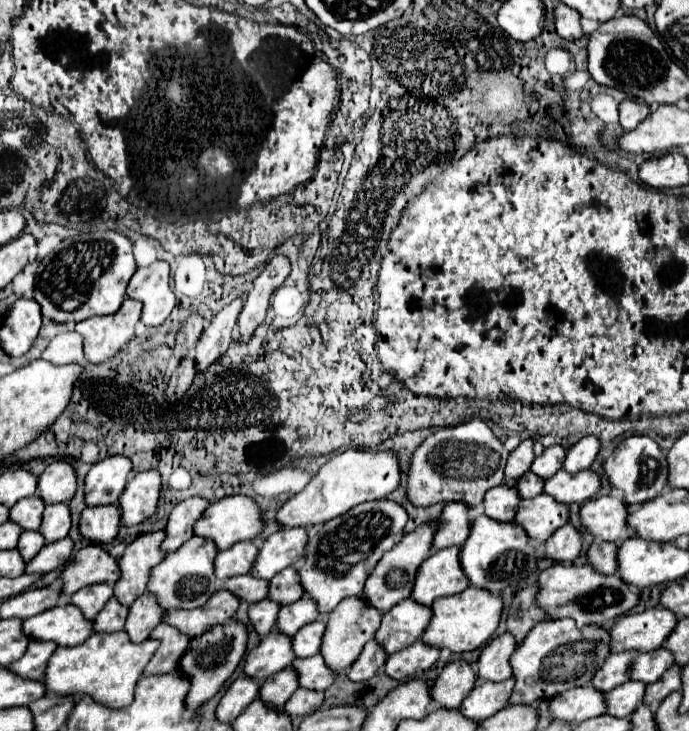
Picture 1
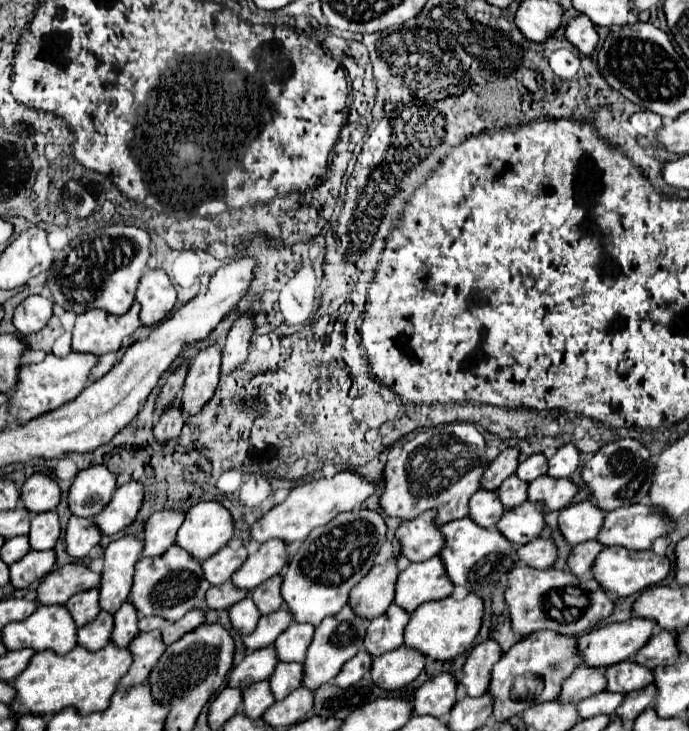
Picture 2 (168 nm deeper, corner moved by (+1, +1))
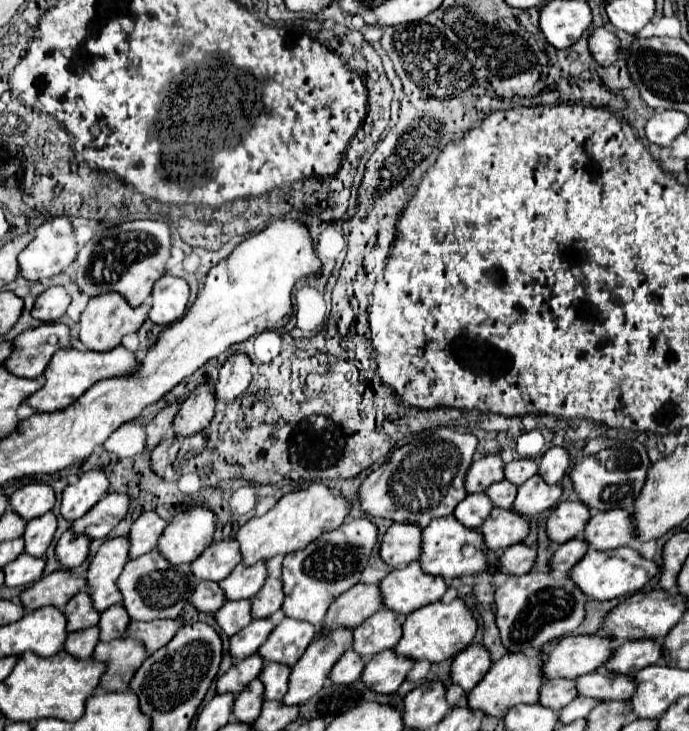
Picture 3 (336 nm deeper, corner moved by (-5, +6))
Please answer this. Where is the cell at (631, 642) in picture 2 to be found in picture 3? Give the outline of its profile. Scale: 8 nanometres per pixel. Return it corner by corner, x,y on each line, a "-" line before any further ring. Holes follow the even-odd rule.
582,634
562,638
544,664
546,678
578,678
604,666
612,656
612,636

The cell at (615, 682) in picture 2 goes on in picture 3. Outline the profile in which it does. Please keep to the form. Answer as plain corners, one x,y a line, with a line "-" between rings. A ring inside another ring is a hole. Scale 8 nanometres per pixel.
604,666
592,674
580,676
576,682
580,696
598,700
628,700
630,692
634,692
634,676
618,676

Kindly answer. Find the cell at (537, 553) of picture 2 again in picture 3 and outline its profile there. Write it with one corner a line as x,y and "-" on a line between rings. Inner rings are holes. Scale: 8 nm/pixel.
520,542
504,550
504,554
498,560
498,568
500,572
520,576
520,574
528,574
534,562
536,562
536,548
530,548

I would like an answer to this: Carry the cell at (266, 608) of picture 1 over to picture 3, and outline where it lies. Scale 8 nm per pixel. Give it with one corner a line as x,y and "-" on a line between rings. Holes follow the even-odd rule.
228,600
214,616
216,616
220,628
228,636
234,636
236,632
240,632
242,628
246,628
252,622
250,600

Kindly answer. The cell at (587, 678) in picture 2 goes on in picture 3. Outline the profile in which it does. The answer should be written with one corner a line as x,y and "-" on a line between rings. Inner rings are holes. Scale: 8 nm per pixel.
548,680
540,690
540,704
560,712
566,704
570,704
578,696
578,688
574,688
574,680

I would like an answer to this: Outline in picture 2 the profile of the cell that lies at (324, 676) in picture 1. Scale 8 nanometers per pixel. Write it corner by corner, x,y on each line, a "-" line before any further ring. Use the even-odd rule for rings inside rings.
278,663
268,681
270,681
270,689
276,701
288,697
294,689
302,685
302,663
300,665
280,665

